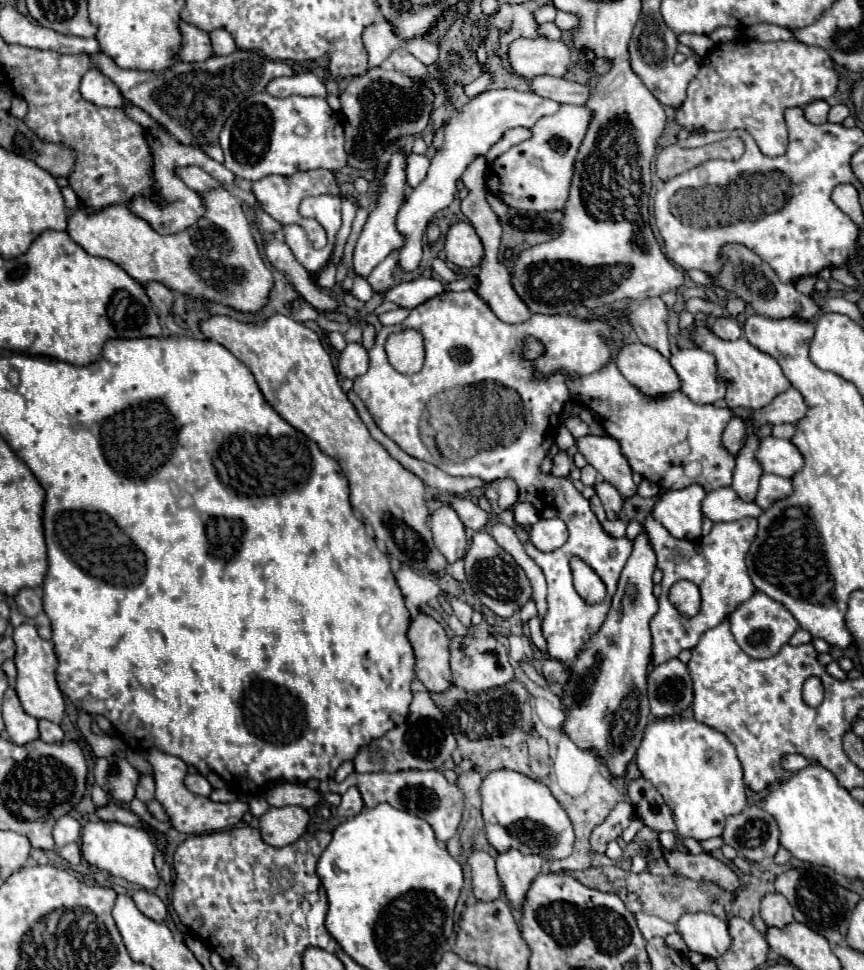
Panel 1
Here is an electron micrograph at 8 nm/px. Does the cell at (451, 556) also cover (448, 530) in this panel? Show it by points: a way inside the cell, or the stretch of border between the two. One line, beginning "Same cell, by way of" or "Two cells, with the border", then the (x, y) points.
Same cell, by way of (450, 543)

